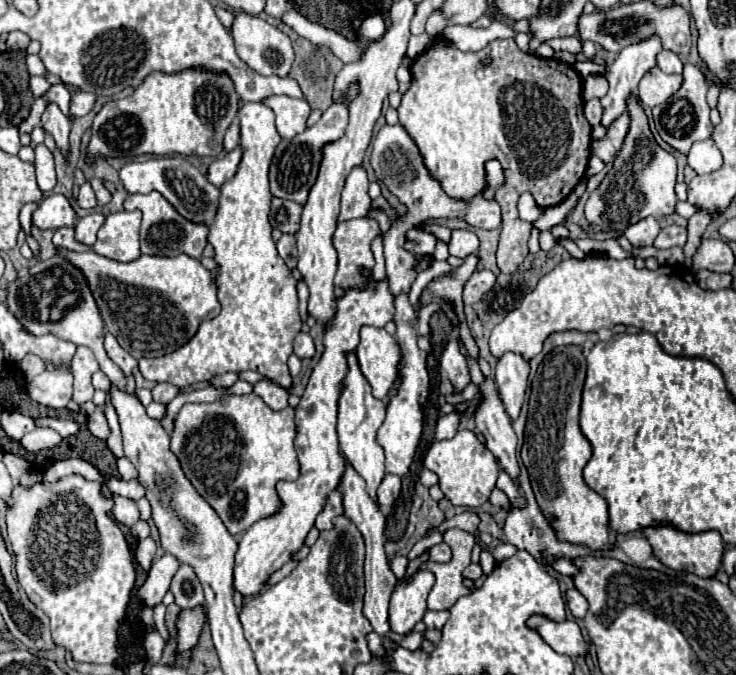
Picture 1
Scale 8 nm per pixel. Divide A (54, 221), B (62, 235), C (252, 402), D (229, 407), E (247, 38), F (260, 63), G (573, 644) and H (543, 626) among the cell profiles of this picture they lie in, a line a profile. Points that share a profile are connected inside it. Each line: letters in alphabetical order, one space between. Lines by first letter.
A
B
C D
E F
G H

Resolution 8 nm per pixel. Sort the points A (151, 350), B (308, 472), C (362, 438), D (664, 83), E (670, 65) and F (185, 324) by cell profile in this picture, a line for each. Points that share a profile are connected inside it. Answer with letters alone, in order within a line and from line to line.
A F
B
C
D
E

